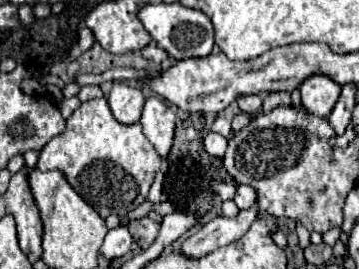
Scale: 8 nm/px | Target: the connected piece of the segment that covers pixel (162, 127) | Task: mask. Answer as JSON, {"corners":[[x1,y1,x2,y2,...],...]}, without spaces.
{"corners":[[159,97,147,99,139,123,143,125,145,137,153,143,153,147,161,159,167,159,167,155,171,151,175,121,177,121,177,115,165,101,161,101]]}

